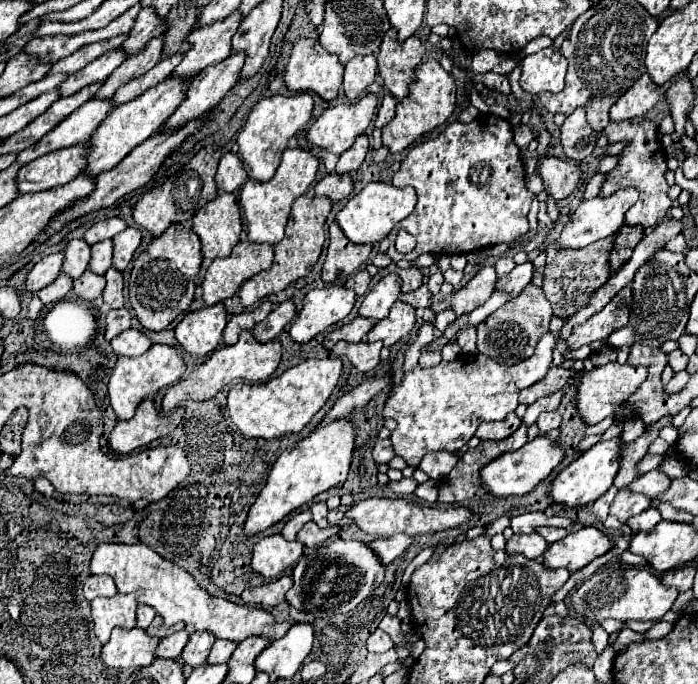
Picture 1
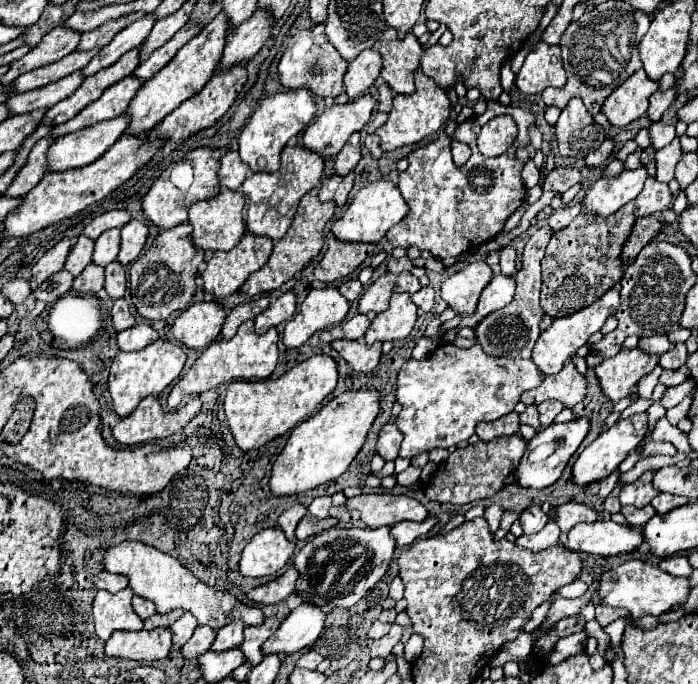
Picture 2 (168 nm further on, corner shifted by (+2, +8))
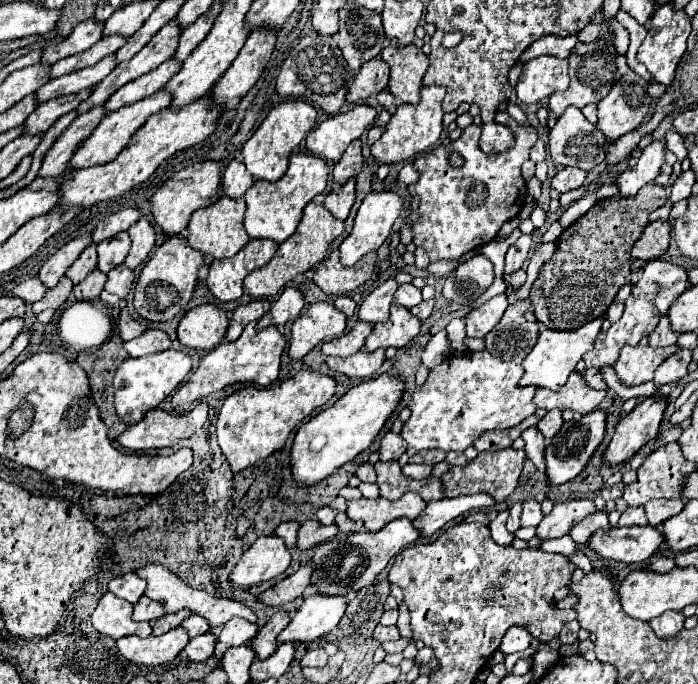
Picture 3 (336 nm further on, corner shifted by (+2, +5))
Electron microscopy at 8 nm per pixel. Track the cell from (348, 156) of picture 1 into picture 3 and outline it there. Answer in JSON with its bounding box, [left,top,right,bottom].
[333,140,363,184]

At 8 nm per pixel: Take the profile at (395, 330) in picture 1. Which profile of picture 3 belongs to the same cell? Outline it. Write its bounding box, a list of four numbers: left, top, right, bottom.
[365,304,421,352]

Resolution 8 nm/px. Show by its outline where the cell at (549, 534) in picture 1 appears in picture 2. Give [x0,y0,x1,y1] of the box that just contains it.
[519,505,549,535]

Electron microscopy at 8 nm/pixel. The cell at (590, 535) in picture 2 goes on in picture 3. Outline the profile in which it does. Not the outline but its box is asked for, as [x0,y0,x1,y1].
[589,526,663,562]

